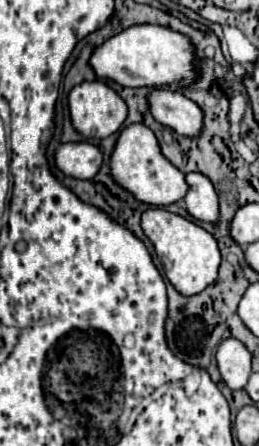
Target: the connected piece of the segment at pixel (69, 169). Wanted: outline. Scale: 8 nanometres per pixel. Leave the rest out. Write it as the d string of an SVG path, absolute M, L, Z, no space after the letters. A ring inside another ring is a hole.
M84 141L62 143L54 153L54 165L64 175L76 179L92 179L102 165L102 153L98 151L98 147Z

